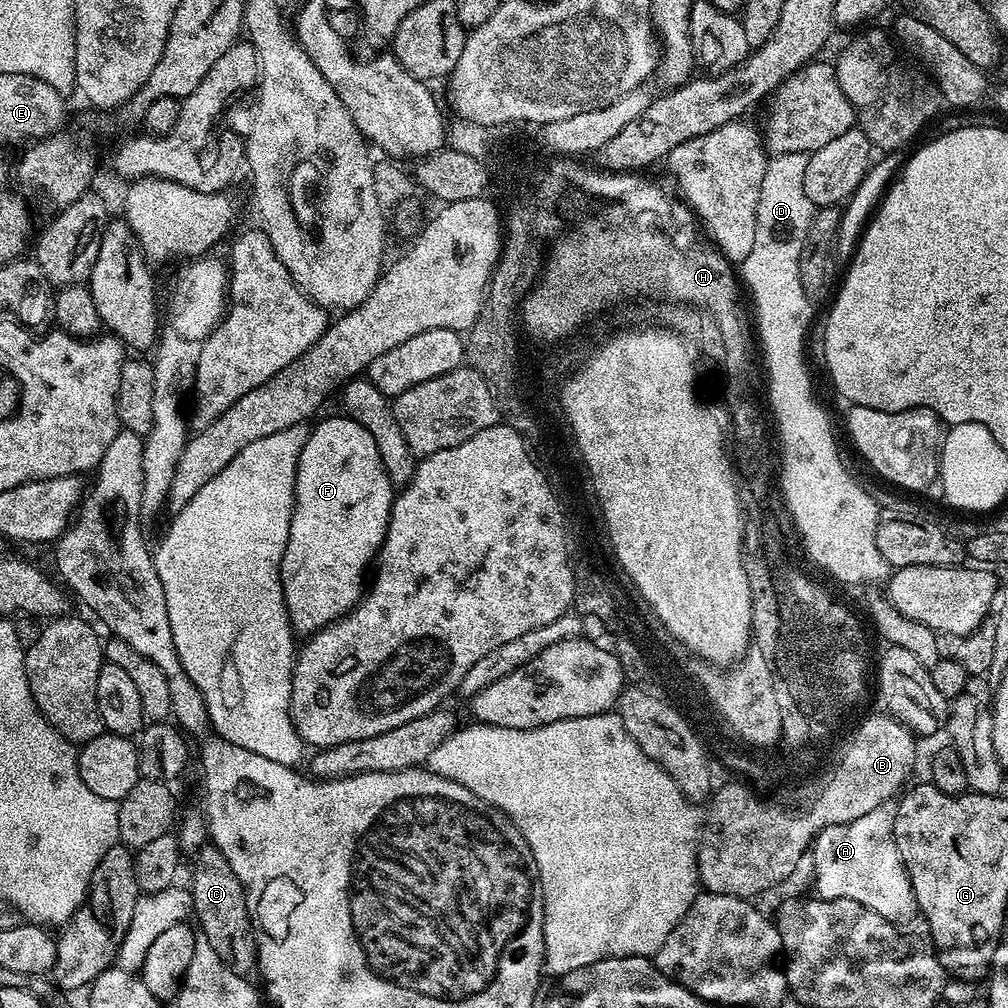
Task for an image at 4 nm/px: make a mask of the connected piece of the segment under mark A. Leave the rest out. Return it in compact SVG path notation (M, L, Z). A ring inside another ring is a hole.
M891 799L852 822L828 826L819 832L816 839L813 840L810 850L817 890L815 893L819 899L848 898L851 901L860 902L897 926L907 925L906 922L917 917L919 913L917 898L914 897L913 886L910 885L909 872L906 870L898 852L898 846L894 842L893 828L896 816L897 803Z

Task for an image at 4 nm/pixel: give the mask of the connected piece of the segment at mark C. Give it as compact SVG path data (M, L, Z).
M211 842L205 843L204 847L195 853L193 860L196 861L192 864L190 891L195 923L230 970L240 976L251 977L258 968L256 930L252 926L252 919L248 913L248 903L242 882L238 882L238 874L230 870L230 862L226 862L226 858Z

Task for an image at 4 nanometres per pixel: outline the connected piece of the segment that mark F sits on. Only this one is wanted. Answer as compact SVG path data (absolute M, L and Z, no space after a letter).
M337 414L309 431L296 466L294 494L296 501L292 506L290 532L280 563L280 581L293 633L311 634L333 624L359 604L370 565L384 544L394 489L382 466L382 458L378 458L374 438L370 438L369 432L349 416Z

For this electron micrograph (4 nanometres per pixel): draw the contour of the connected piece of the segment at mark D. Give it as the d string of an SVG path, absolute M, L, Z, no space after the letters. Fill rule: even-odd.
M809 153L782 154L772 156L762 177L762 194L758 194L758 222L754 230L754 246L742 261L746 276L752 279L752 293L760 302L754 307L754 324L758 329L758 344L762 356L776 368L776 416L784 424L784 465L778 472L778 487L781 493L792 488L792 500L786 505L790 517L800 519L800 528L806 529L808 548L833 566L845 578L860 578L867 582L887 581L890 565L876 545L876 527L880 508L875 495L869 493L850 473L844 469L844 460L836 449L836 436L824 408L812 397L812 380L804 373L804 335L808 332L808 319L812 316L810 298L802 290L800 259L802 246L812 225L814 205L806 198L806 166Z

